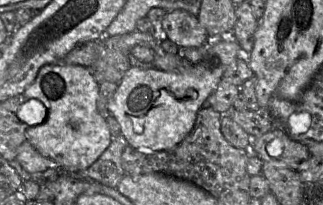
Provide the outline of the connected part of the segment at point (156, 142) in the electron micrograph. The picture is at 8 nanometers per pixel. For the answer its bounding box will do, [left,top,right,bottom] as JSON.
[107,34,249,151]

